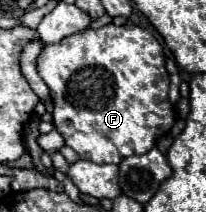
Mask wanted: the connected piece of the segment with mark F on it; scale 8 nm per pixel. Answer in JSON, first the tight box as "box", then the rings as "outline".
{"box":[37,25,173,163],"outline":[[[103,25],[99,29],[85,29],[61,39],[59,43],[45,45],[37,57],[37,71],[51,89],[53,99],[53,125],[63,135],[65,145],[77,151],[81,159],[93,163],[121,163],[129,155],[143,155],[157,145],[173,121],[173,105],[169,103],[169,73],[165,69],[163,49],[159,41],[137,25]]]}

